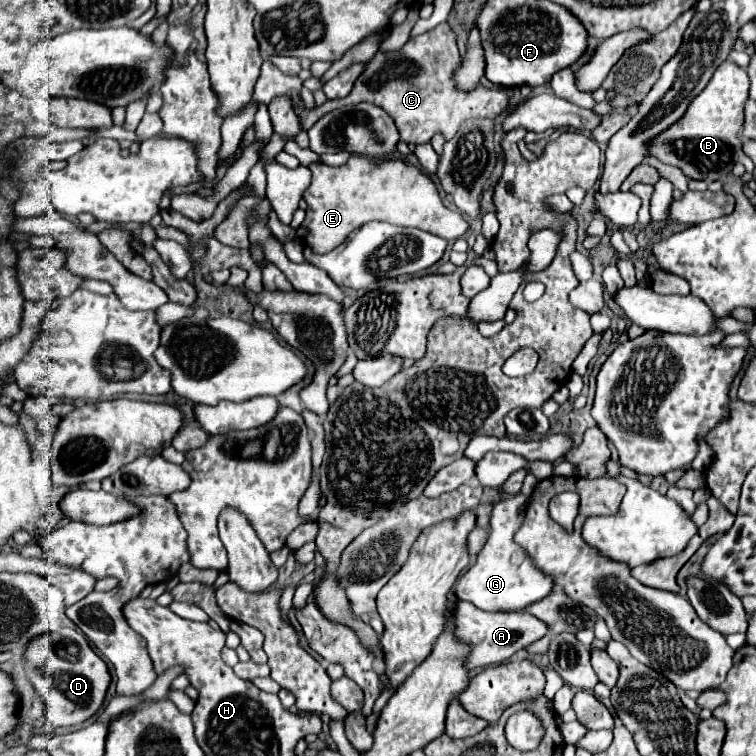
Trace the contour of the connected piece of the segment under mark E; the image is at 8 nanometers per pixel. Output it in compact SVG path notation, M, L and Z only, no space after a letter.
M352 154L344 166L314 162L308 168L312 170L312 184L306 190L308 208L302 228L308 232L304 246L314 254L330 252L342 244L350 232L372 220L422 228L446 240L456 240L468 230L468 222L444 206L432 178L420 168L406 164L402 158L372 160L368 156Z

